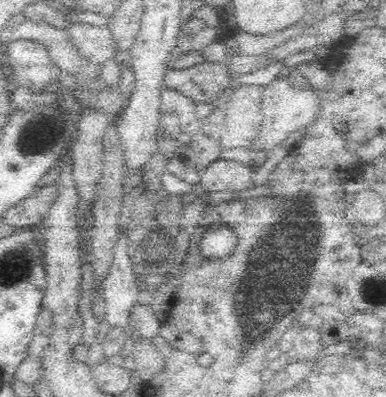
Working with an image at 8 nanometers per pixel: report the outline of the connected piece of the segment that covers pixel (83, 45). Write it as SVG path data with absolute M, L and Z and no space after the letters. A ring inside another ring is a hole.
M72 23L68 27L68 33L78 51L84 57L92 57L96 63L104 63L116 53L116 41L106 25L94 27L86 23Z

